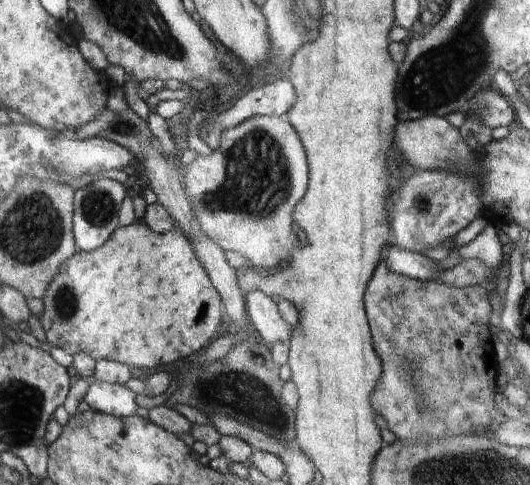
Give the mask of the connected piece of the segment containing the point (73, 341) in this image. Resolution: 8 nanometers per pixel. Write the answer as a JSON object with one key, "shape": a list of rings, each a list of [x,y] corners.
{"shape":[[[135,221],[132,225],[117,227],[109,240],[93,252],[76,252],[73,257],[67,259],[61,265],[61,269],[57,271],[57,275],[53,277],[53,281],[49,283],[49,287],[47,287],[47,291],[41,299],[43,313],[36,318],[41,322],[43,338],[46,341],[49,341],[55,347],[60,347],[69,355],[81,352],[88,353],[89,357],[94,360],[121,362],[128,367],[137,369],[153,369],[153,367],[159,367],[159,365],[169,365],[169,363],[177,361],[177,357],[179,357],[179,360],[188,362],[195,357],[195,353],[200,355],[212,342],[211,339],[215,340],[223,332],[223,324],[226,321],[225,314],[222,312],[221,296],[217,293],[217,289],[213,287],[211,279],[207,277],[207,272],[203,269],[201,261],[197,259],[191,239],[177,226],[165,233],[157,233],[143,221]]]}

